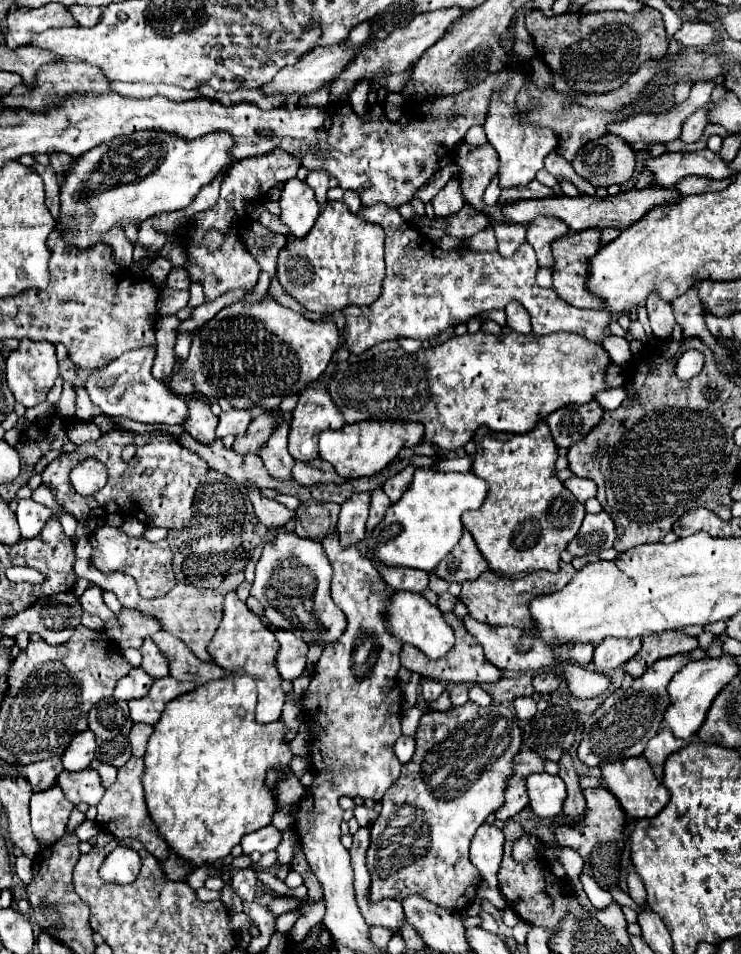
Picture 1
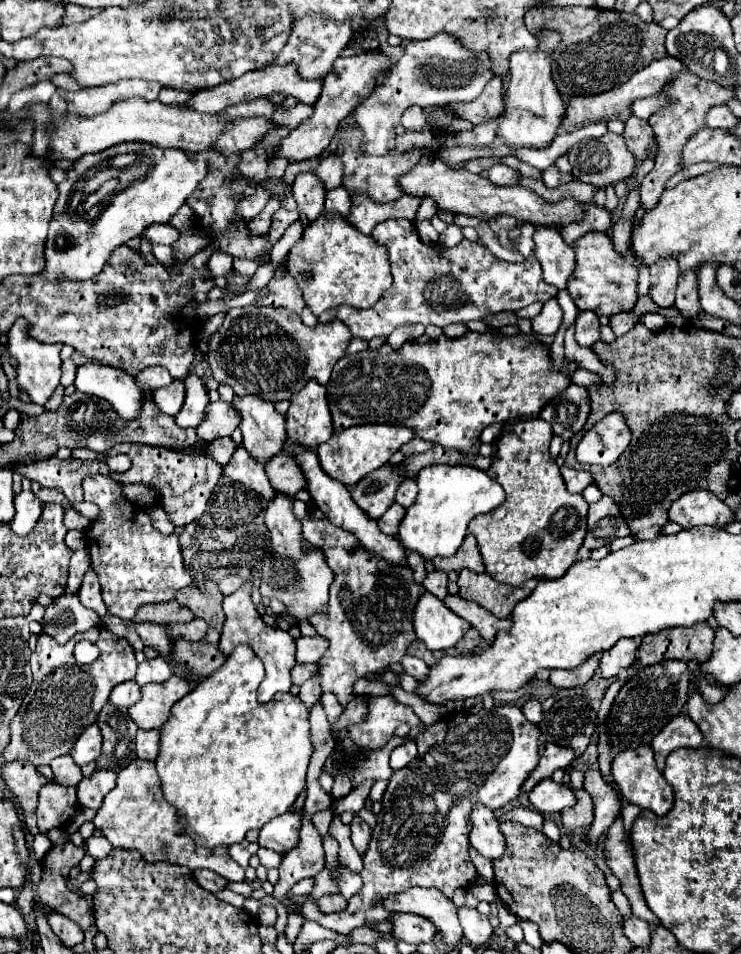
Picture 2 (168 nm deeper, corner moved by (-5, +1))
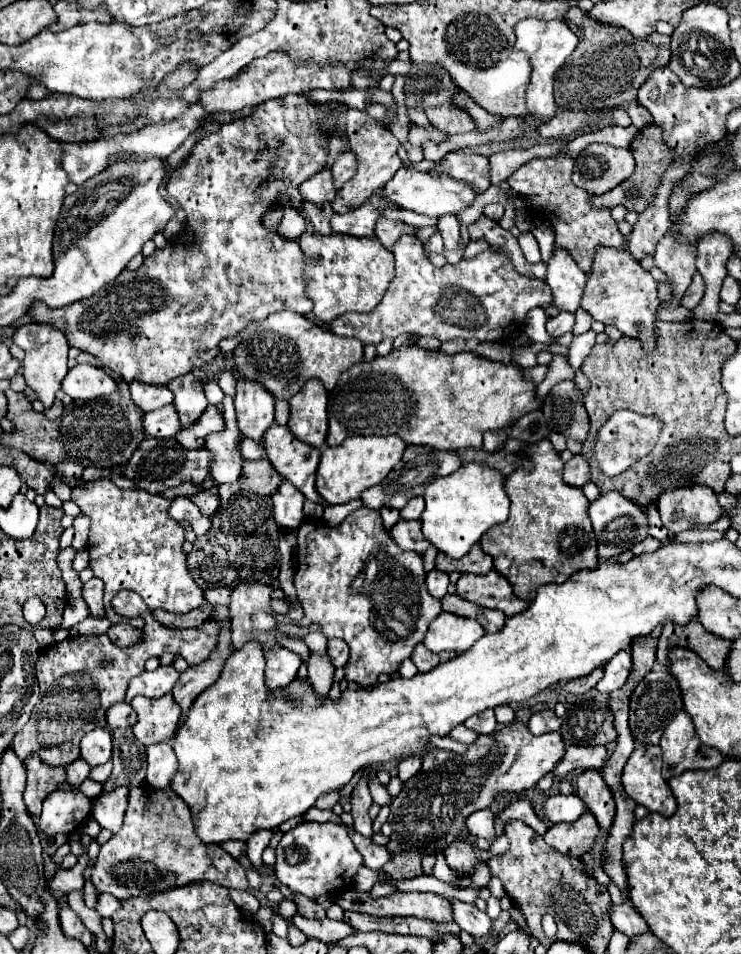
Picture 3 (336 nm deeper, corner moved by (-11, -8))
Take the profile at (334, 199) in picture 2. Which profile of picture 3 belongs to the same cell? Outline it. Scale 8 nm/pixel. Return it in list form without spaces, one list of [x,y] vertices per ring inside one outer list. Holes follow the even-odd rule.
[[[304,202],[302,212],[310,220],[310,224],[314,226],[314,230],[318,234],[330,234],[330,224],[328,222],[330,222],[330,216],[334,214],[330,202],[324,202],[322,206],[316,206],[314,202]]]

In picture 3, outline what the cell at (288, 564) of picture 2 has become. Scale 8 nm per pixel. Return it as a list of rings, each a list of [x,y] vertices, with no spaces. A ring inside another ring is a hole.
[[[282,480],[278,492],[272,496],[276,524],[280,528],[298,528],[304,522],[302,504],[304,504],[302,492],[292,482]]]

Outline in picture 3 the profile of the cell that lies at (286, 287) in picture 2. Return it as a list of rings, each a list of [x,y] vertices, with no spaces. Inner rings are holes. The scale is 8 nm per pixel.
[[[290,94],[264,102],[254,108],[250,116],[220,124],[218,132],[208,134],[192,148],[192,154],[166,184],[168,194],[186,210],[184,238],[168,242],[166,248],[146,258],[138,270],[124,270],[114,282],[82,302],[72,302],[56,310],[34,302],[28,314],[34,316],[36,322],[62,330],[70,346],[96,356],[102,366],[126,382],[138,378],[146,384],[166,384],[170,378],[192,372],[194,366],[200,368],[220,354],[218,342],[224,336],[234,336],[250,322],[264,320],[278,310],[292,310],[306,316],[312,310],[304,280],[308,258],[302,254],[298,240],[288,240],[278,232],[266,230],[260,218],[276,206],[276,202],[290,200],[294,208],[302,204],[298,186],[322,170],[328,156],[330,134],[324,134],[320,128],[322,122],[324,114],[318,104],[302,94]]]

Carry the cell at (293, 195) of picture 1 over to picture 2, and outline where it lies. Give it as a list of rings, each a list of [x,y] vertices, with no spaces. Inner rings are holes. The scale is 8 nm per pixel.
[[[300,173],[292,183],[292,197],[298,203],[298,211],[304,213],[310,223],[322,215],[324,195],[324,185],[314,173]]]

